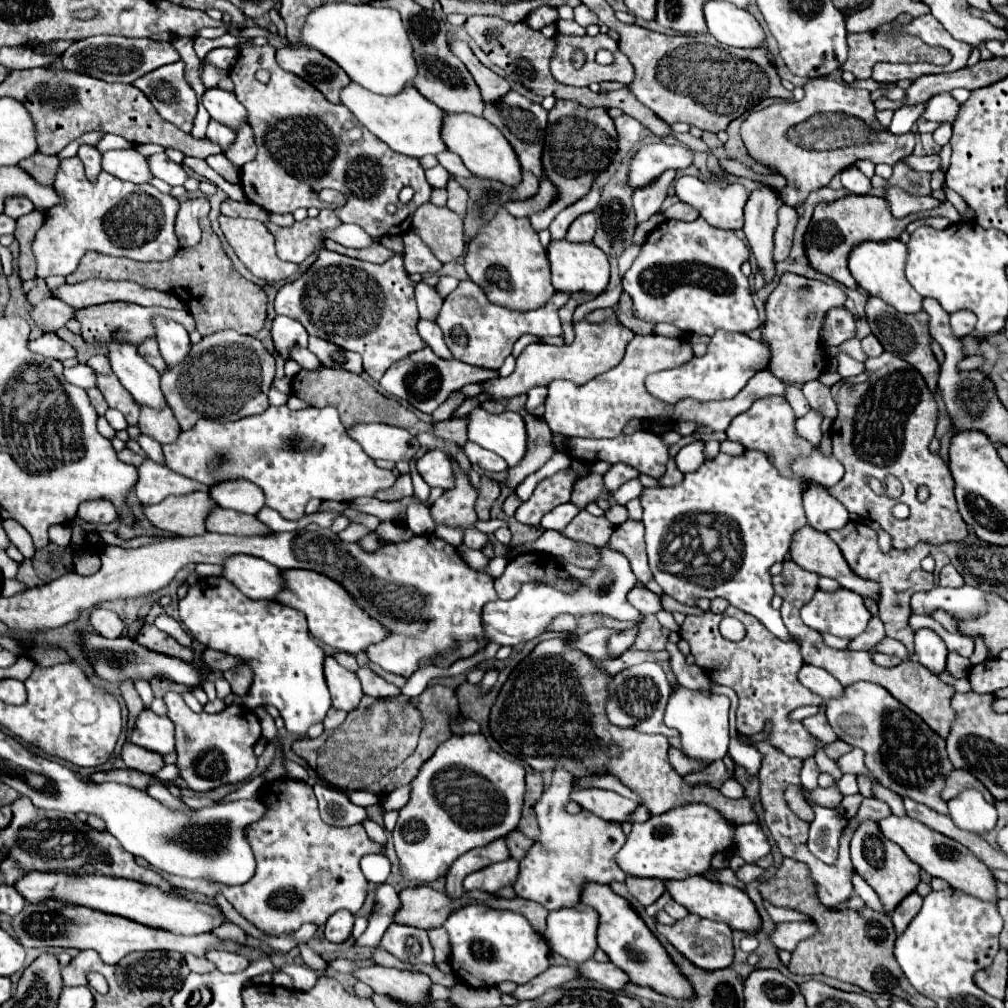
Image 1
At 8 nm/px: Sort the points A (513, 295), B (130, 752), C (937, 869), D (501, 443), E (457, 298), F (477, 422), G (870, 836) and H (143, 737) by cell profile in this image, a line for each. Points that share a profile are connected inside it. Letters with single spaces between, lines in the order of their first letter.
A
B
C
D F
E
G
H

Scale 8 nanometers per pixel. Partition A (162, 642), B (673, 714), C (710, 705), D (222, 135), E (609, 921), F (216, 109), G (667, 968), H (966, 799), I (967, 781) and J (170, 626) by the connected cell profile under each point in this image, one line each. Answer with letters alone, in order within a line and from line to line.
A
B C
D
E G
F
H
I
J

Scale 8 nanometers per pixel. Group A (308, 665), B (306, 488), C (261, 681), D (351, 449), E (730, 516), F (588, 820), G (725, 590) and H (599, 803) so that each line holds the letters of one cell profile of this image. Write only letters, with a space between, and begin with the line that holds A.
A C
B D
E G
F
H

